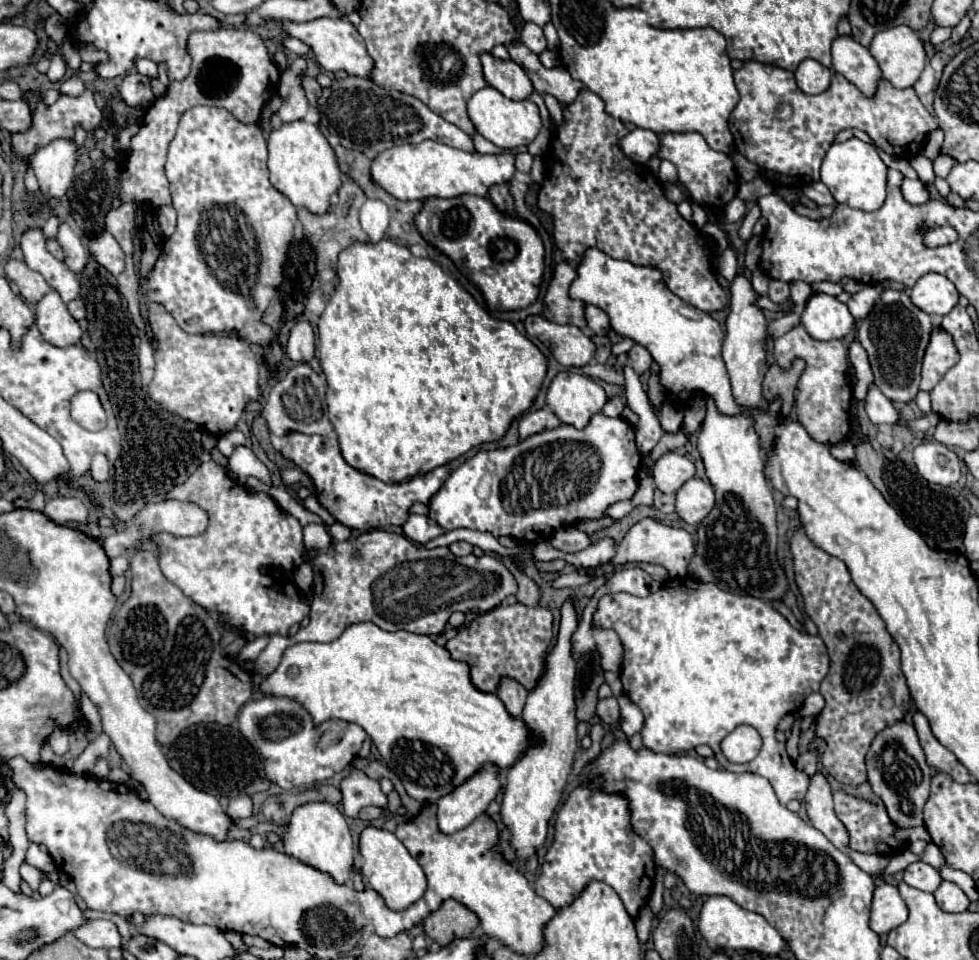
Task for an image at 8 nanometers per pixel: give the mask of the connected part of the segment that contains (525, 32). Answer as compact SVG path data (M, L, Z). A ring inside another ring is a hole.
M524 23L522 29L522 43L536 55L540 55L542 51L546 51L546 37L542 27L534 25L534 23Z

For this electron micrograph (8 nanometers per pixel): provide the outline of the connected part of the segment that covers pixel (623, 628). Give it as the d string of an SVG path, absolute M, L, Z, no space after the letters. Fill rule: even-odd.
M684 577L684 579L670 579L662 585L664 589L658 589L656 593L650 593L650 597L634 597L634 595L628 595L628 593L610 593L610 595L604 595L600 601L598 601L598 607L596 607L596 613L592 617L592 623L594 627L598 629L614 629L624 645L624 665L622 665L622 671L620 671L620 677L622 677L622 685L624 685L624 695L628 695L630 699L634 699L634 703L640 707L642 715L644 715L644 725L642 725L642 743L646 749L654 751L654 753L666 753L666 755L678 755L678 753L684 753L684 751L692 751L696 749L698 745L708 745L714 749L716 753L716 759L718 763L726 769L726 771L732 771L732 773L756 773L756 775L762 775L770 781L770 785L774 787L776 791L776 797L782 805L786 805L788 801L792 799L798 799L802 801L804 799L804 793L808 789L808 775L806 773L800 773L792 759L788 757L786 753L786 747L782 743L776 741L774 733L776 733L776 725L778 721L786 715L786 713L792 713L796 711L798 707L802 707L804 699L818 691L822 679L826 677L828 673L828 665L830 665L830 659L828 659L828 653L826 653L826 647L822 643L820 637L812 637L812 635L806 635L806 633L800 633L798 629L794 629L770 603L762 601L762 599L756 599L756 597L742 597L742 595L732 595L732 593L726 593L722 589L718 589L716 585L710 585L710 583L702 583L702 581L694 581L692 577ZM738 725L752 725L754 729L758 729L764 745L758 753L756 759L748 761L748 763L730 763L724 753L720 751L720 741L728 735L728 727L738 727Z

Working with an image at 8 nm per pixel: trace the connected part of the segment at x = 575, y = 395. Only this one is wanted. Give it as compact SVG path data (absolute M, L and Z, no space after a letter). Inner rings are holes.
M562 371L550 383L546 401L562 423L584 429L590 423L590 417L602 411L608 397L590 377Z

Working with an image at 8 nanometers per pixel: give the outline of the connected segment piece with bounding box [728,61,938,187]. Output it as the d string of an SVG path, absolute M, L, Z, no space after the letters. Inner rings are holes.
M746 61L742 69L734 71L734 83L736 89L740 93L740 101L734 107L732 115L730 115L730 133L734 135L734 143L736 149L748 157L750 161L758 163L760 167L760 175L772 183L774 187L804 187L808 183L814 183L820 179L820 163L828 151L828 147L832 145L832 139L838 131L842 129L860 129L866 131L870 135L870 139L882 147L886 153L896 155L896 157L914 157L920 153L926 135L930 131L934 131L938 127L936 119L924 109L924 105L920 103L918 95L914 93L912 87L908 89L896 89L894 85L890 85L886 79L880 81L878 93L874 95L874 99L864 97L844 75L834 75L830 87L820 93L820 95L806 95L798 89L794 75L786 69L780 69L776 65L766 65L766 63L758 63L758 61ZM780 103L790 103L794 113L790 121L778 121L774 117L774 109Z

